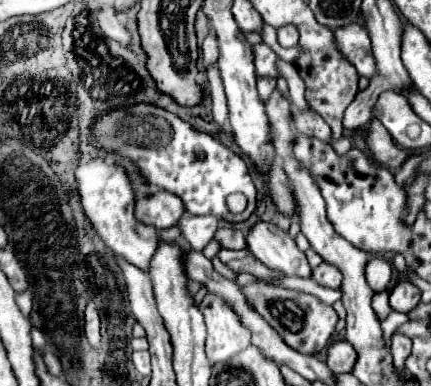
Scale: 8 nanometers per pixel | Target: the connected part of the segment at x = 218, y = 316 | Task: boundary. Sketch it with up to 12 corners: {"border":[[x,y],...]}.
{"border":[[207,294],[207,358],[231,360],[249,346],[249,330],[219,296]]}

